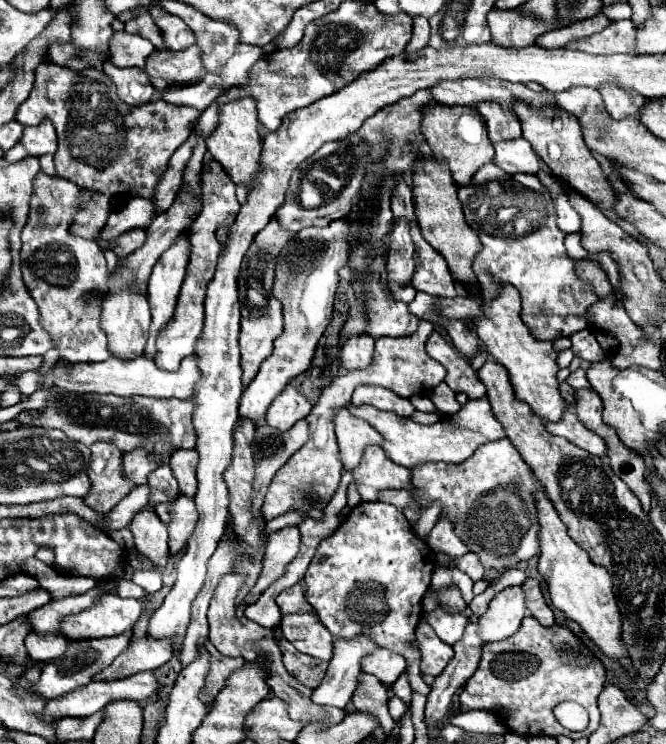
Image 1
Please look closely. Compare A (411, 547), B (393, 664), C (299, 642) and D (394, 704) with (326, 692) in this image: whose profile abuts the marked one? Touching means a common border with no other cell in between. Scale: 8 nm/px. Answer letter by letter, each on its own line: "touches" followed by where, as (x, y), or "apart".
A: touches (359, 634)
B: touches (366, 656)
C: touches (332, 650)
D: apart

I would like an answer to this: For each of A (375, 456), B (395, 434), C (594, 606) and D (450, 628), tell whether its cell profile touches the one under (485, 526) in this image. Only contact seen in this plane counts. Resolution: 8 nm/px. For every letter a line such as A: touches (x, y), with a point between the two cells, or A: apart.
A: touches (416, 487)
B: touches (460, 462)
C: touches (538, 521)
D: apart

